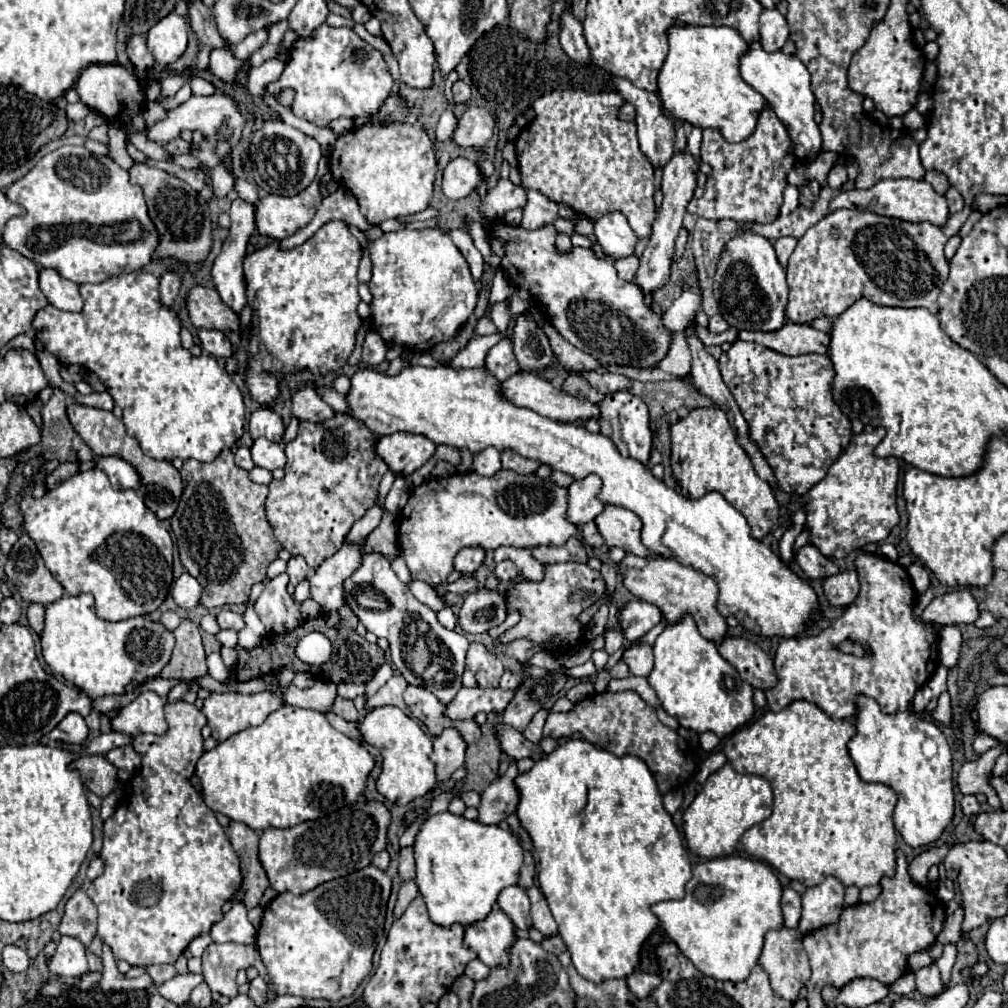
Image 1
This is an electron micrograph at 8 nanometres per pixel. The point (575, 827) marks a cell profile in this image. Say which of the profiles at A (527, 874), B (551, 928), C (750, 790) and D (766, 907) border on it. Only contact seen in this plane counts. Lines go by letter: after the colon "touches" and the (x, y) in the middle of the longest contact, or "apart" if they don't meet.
A: touches (536, 863)
B: touches (550, 909)
C: touches (684, 840)
D: touches (671, 899)

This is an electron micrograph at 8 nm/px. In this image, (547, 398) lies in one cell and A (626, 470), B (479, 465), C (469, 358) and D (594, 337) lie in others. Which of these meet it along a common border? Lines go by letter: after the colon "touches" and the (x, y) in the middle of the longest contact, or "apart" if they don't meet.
A: touches (533, 409)
B: apart
C: apart
D: apart

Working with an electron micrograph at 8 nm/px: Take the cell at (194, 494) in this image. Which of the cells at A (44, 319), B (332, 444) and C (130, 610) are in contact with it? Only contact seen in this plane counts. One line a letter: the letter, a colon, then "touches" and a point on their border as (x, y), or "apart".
A: touches (210, 461)
B: touches (268, 521)
C: touches (172, 536)

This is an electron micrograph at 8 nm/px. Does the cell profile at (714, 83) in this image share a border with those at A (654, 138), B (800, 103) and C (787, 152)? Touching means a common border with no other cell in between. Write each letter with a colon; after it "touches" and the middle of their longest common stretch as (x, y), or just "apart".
A: touches (663, 108)
B: touches (746, 81)
C: touches (742, 139)

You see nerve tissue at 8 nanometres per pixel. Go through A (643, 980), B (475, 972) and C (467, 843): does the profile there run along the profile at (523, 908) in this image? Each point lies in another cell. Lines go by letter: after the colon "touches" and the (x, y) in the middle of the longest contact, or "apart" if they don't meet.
A: apart
B: apart
C: touches (501, 891)

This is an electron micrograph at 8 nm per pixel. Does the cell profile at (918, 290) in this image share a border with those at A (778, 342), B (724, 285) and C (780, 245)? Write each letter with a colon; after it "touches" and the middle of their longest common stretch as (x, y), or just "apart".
A: touches (798, 323)
B: touches (788, 295)
C: touches (791, 253)

